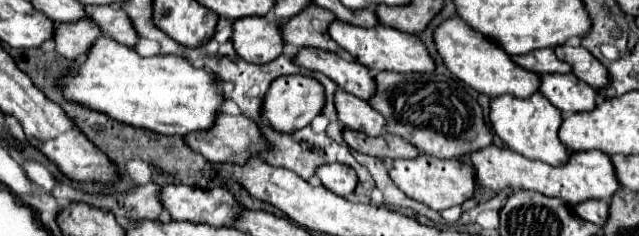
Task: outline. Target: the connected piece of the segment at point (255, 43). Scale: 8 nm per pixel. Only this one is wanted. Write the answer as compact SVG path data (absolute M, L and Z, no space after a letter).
M239 18L233 22L233 46L235 52L253 64L265 64L275 60L283 52L283 38L277 22L267 22L267 18Z

